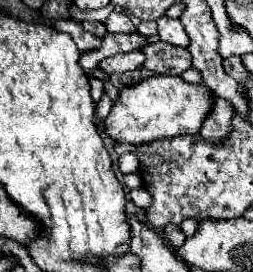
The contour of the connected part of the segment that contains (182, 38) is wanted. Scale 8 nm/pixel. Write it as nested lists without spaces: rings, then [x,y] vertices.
[[[161,17],[159,21],[159,39],[163,43],[171,43],[175,47],[189,47],[189,39],[185,35],[185,29],[181,25],[179,19],[169,19],[169,17]]]

